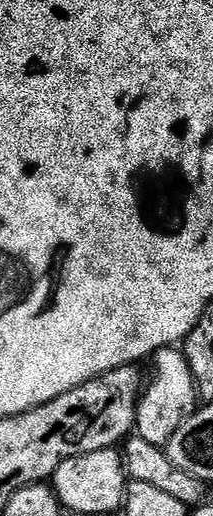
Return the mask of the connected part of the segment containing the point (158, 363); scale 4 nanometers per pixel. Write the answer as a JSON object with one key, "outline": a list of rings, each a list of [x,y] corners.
{"outline":[[[166,346],[153,356],[155,371],[149,374],[149,381],[144,385],[139,396],[139,407],[135,417],[135,430],[138,437],[149,440],[149,444],[166,447],[168,440],[181,428],[184,420],[191,417],[197,409],[197,391],[195,377],[187,363],[182,349]]]}

